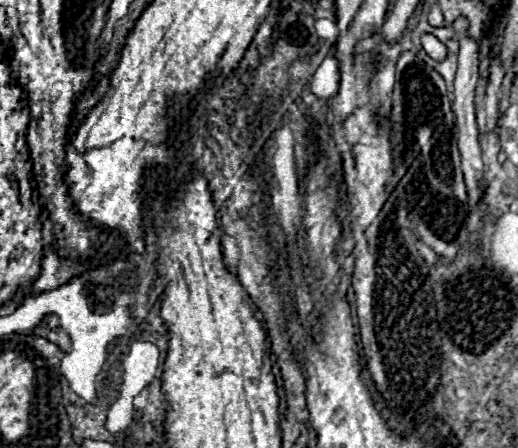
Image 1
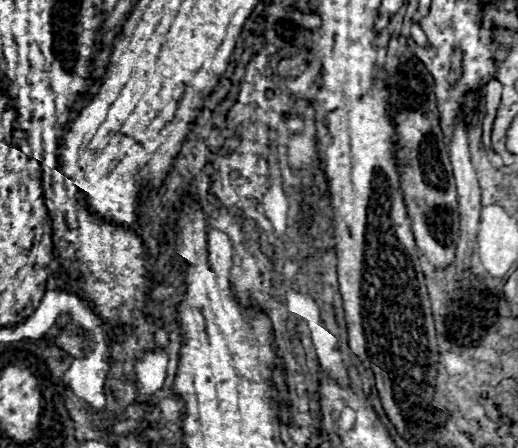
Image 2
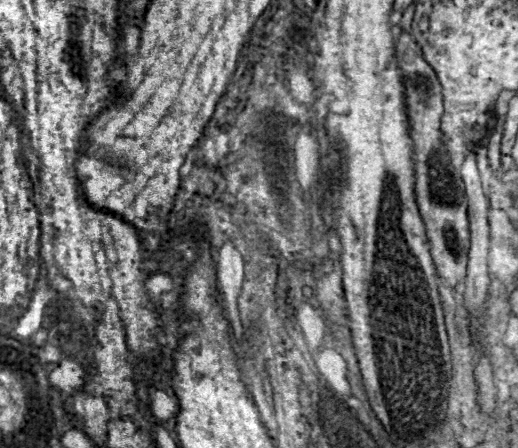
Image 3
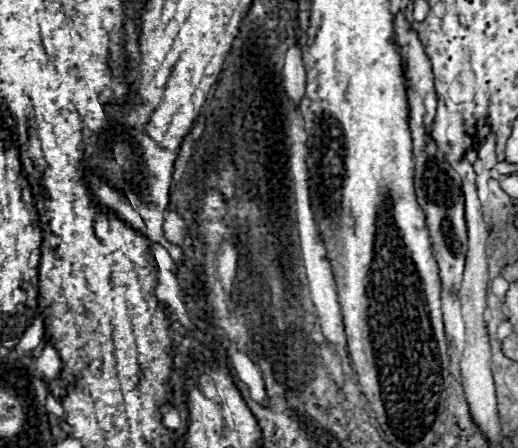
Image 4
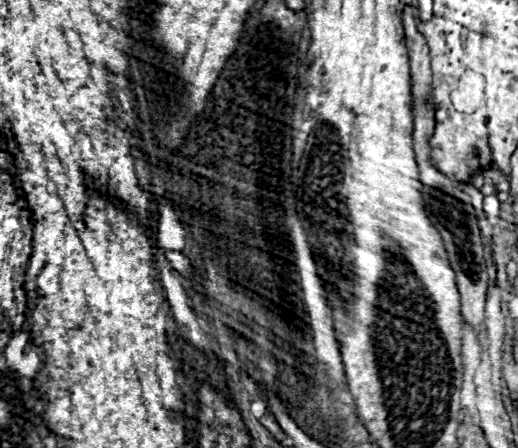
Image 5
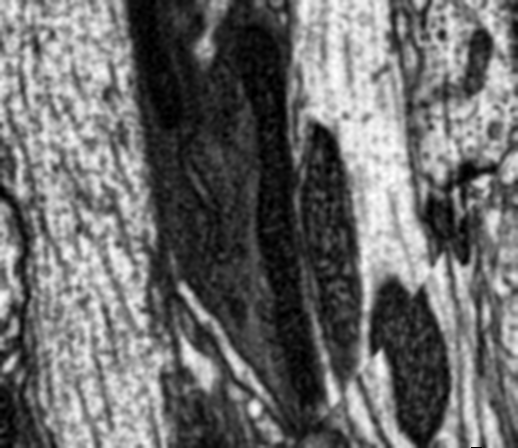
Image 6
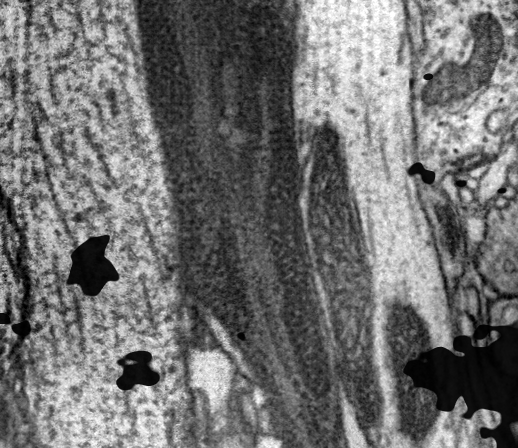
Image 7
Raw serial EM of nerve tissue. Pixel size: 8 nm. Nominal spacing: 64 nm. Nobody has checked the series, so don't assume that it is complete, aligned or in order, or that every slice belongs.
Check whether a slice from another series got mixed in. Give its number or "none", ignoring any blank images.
none

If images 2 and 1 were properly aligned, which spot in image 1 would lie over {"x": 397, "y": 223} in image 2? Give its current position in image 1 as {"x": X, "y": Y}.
{"x": 407, "y": 228}

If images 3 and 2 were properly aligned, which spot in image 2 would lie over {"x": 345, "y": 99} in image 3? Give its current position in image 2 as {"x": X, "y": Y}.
{"x": 335, "y": 94}

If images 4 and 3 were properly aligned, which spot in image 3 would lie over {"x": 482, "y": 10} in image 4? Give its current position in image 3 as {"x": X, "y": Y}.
{"x": 486, "y": 19}

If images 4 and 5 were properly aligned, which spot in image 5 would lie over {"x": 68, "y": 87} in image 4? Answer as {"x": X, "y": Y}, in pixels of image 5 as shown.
{"x": 56, "y": 74}

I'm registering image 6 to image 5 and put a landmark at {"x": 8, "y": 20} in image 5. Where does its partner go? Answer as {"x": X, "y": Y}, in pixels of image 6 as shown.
{"x": 12, "y": 34}

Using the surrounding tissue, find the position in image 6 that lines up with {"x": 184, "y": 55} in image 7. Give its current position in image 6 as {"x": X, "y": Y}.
{"x": 178, "y": 69}

